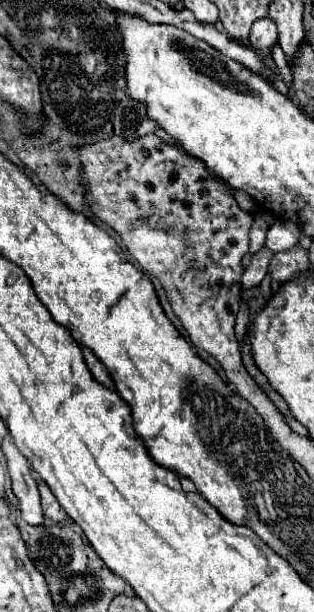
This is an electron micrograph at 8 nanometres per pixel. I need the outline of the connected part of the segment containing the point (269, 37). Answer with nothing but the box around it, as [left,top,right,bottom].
[250,17,278,51]

